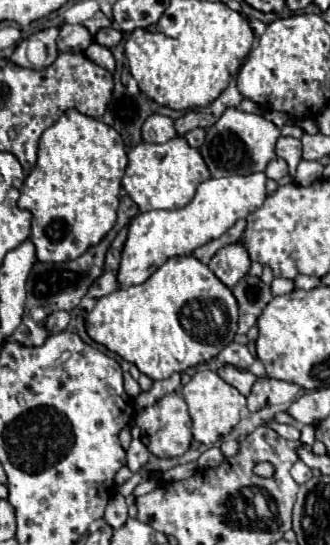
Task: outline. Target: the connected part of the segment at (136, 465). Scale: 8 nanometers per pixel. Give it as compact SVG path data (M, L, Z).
M133 439L127 449L127 467L133 473L137 473L137 471L141 471L141 467L147 463L149 457L151 457L151 453L147 451L147 447L139 439Z

